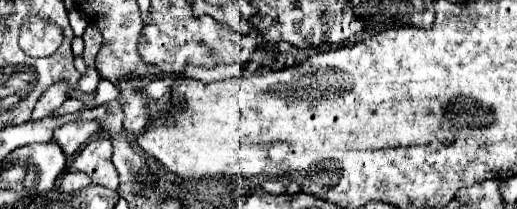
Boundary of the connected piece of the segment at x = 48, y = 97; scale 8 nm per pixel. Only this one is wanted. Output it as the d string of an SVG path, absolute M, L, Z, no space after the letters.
M56 84L56 86L48 88L48 92L46 92L38 102L36 102L36 108L34 108L34 112L32 112L32 118L30 118L30 120L42 120L44 116L54 114L54 112L62 106L62 102L64 102L64 100L66 100L64 86Z

